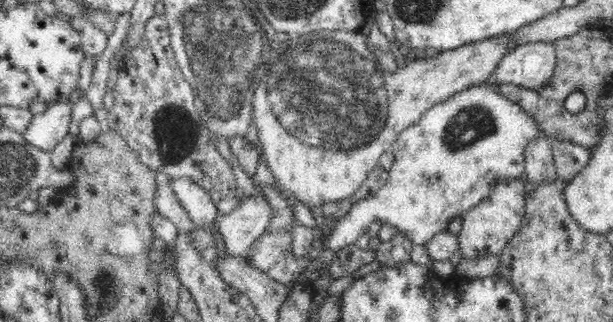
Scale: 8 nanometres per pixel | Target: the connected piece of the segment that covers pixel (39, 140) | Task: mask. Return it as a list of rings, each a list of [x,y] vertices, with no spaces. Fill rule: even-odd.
[[[73,99],[47,105],[47,111],[35,115],[28,129],[23,134],[24,139],[42,151],[54,151],[61,139],[69,135],[72,123]]]

